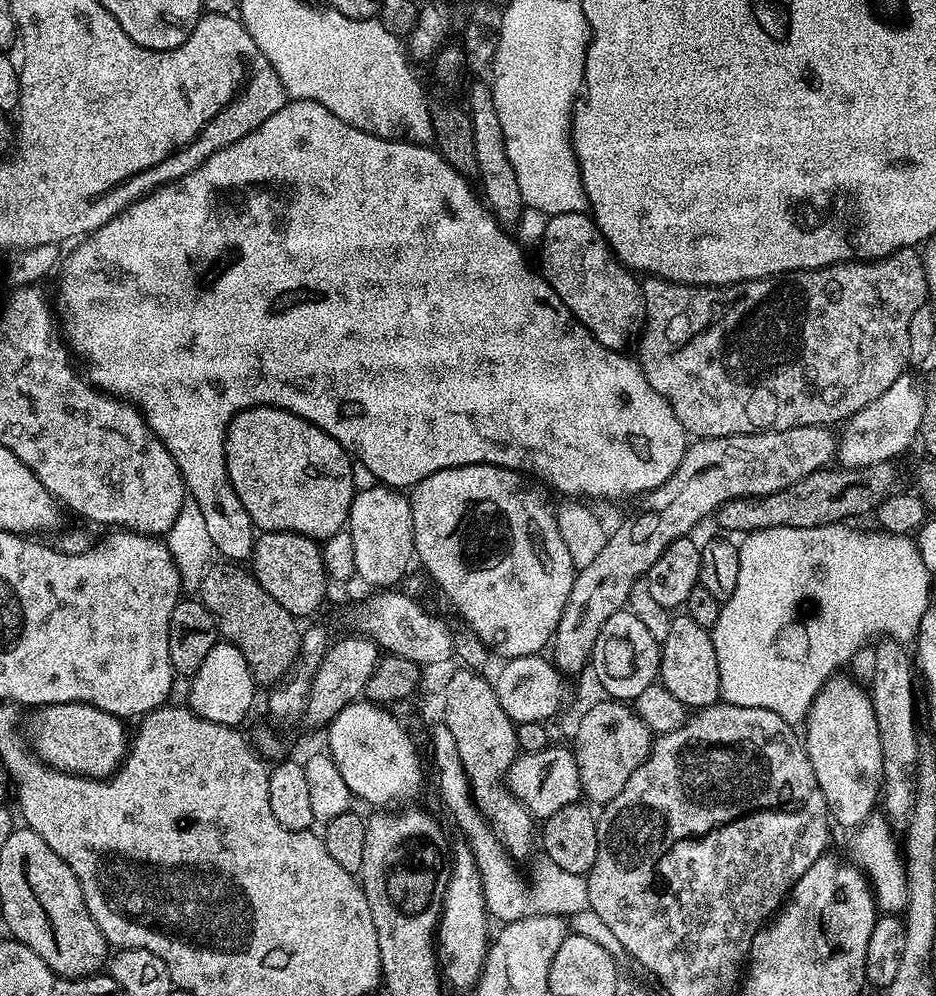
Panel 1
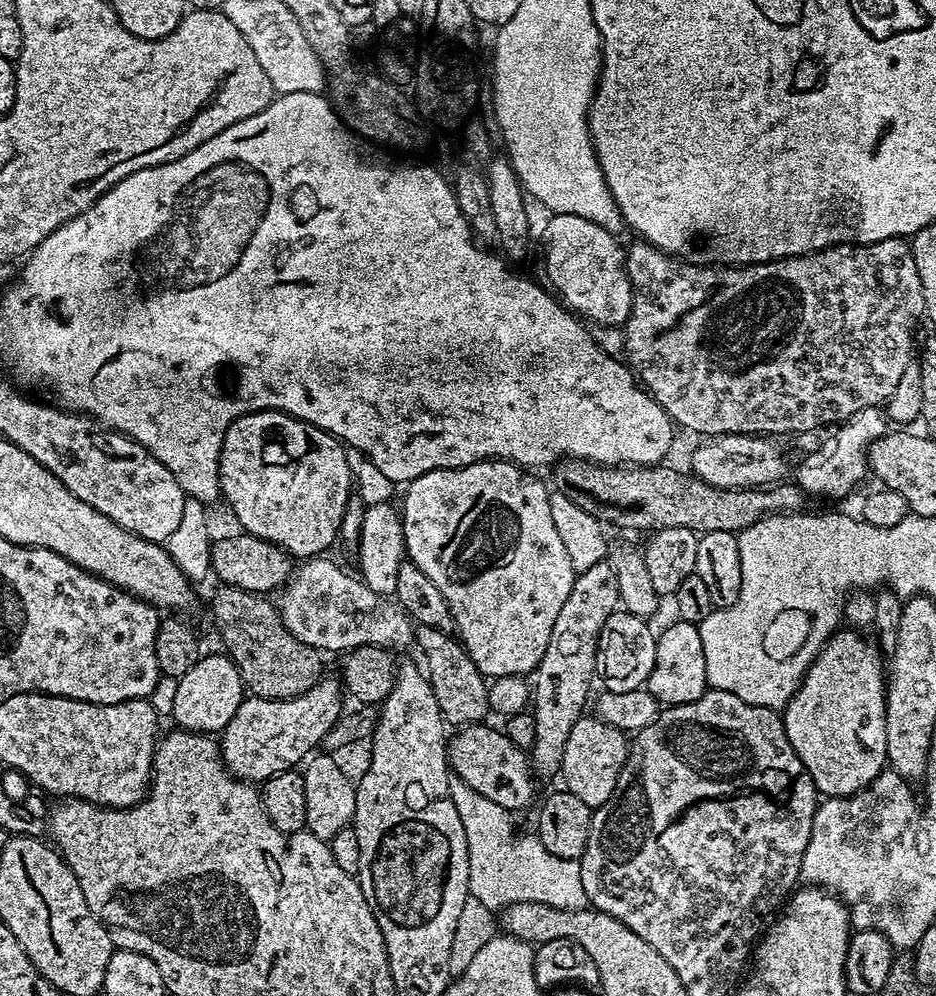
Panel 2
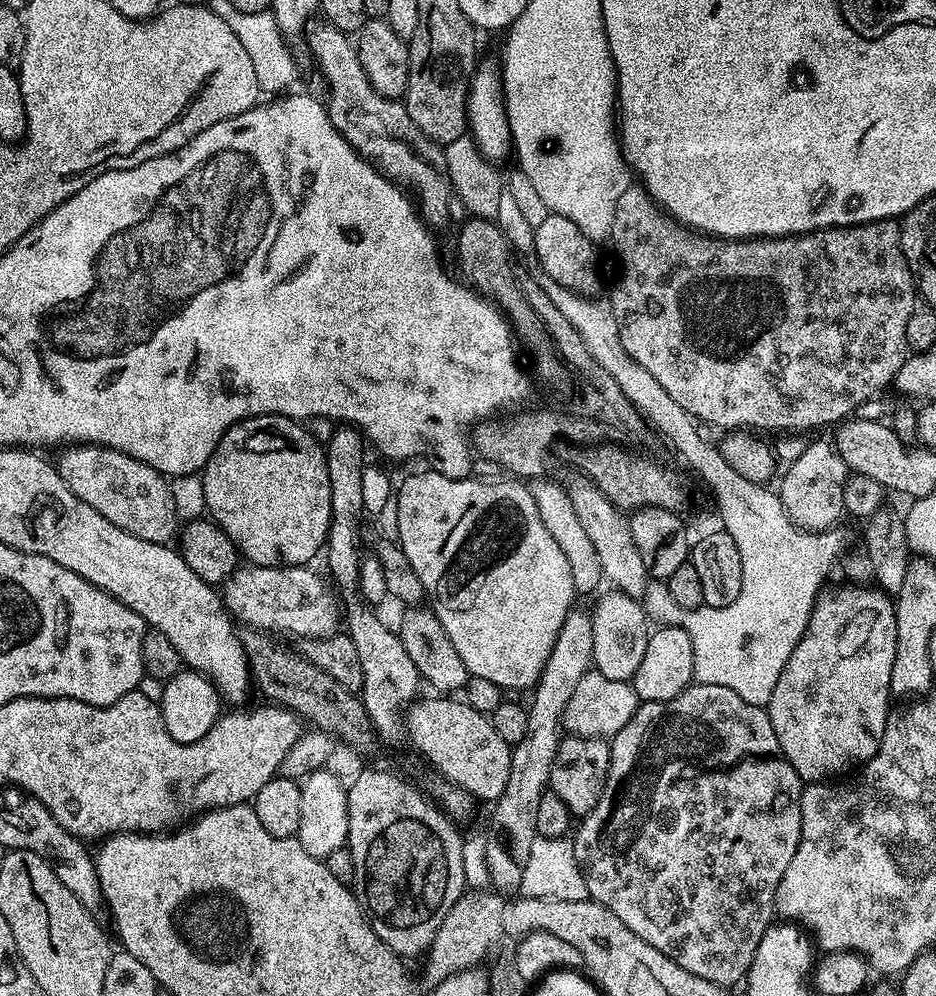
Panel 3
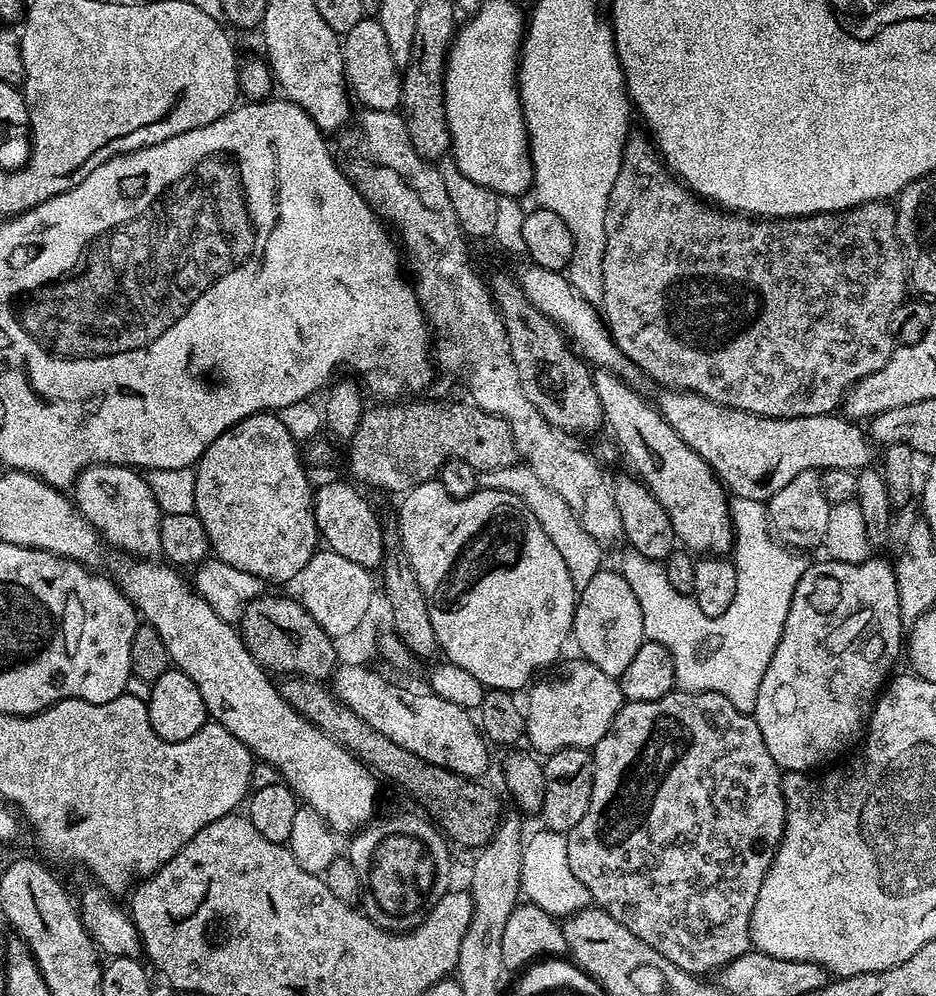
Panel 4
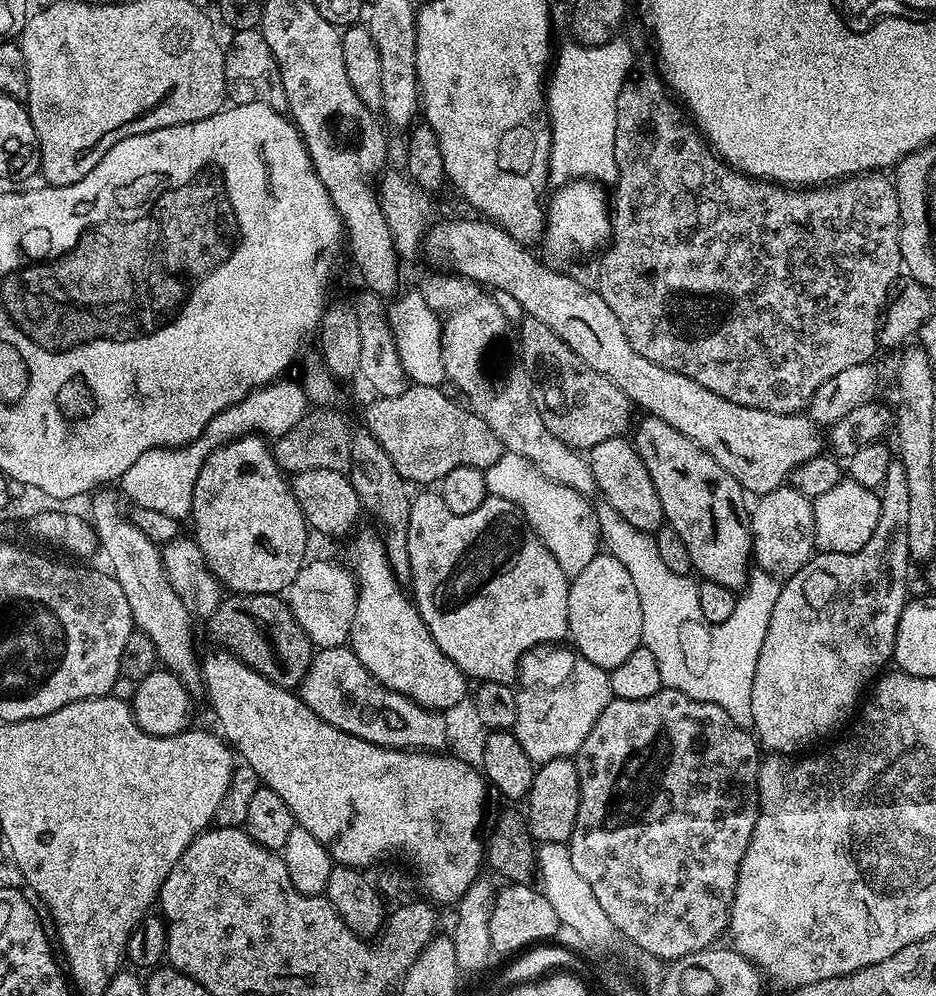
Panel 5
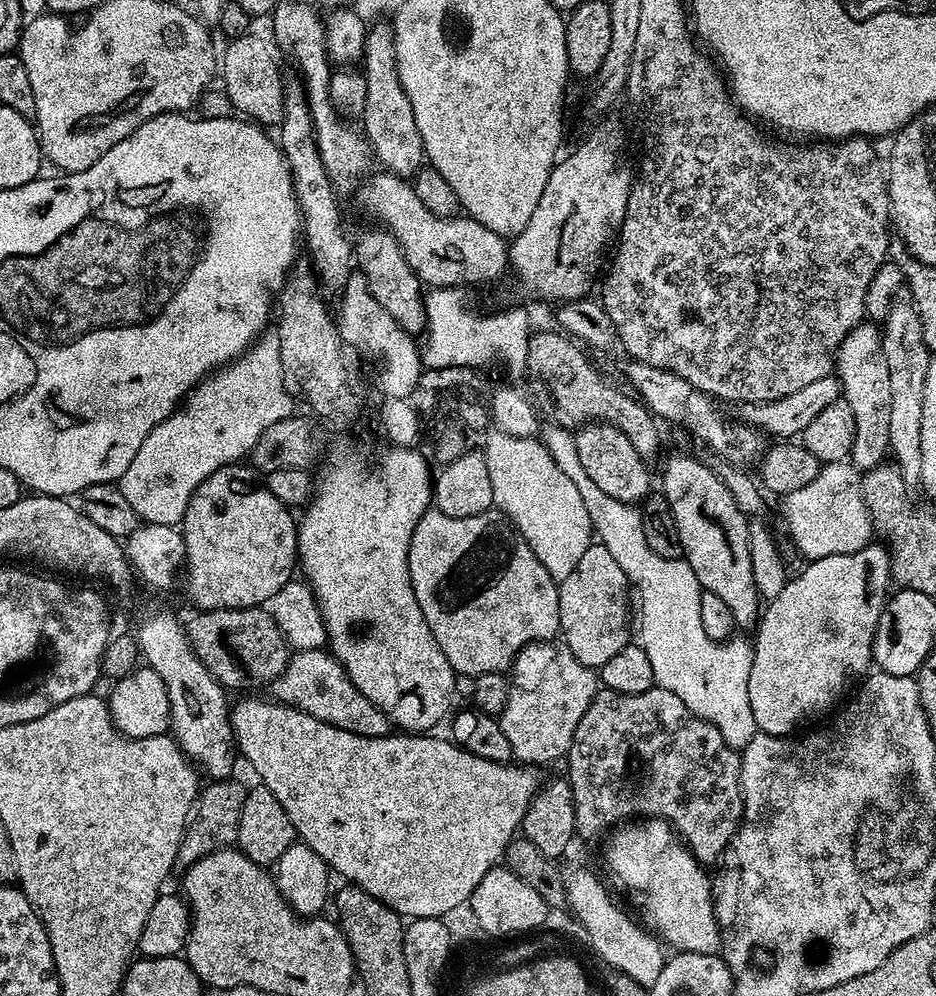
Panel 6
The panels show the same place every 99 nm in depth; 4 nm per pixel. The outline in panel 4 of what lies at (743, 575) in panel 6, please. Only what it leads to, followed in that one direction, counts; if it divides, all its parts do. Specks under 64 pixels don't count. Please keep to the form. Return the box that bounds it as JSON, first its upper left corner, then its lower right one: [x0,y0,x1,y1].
[592,368,734,556]

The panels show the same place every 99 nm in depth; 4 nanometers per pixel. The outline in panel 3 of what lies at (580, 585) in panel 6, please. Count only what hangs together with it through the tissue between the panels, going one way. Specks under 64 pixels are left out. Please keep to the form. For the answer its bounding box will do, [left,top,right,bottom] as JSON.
[591,590,651,681]

